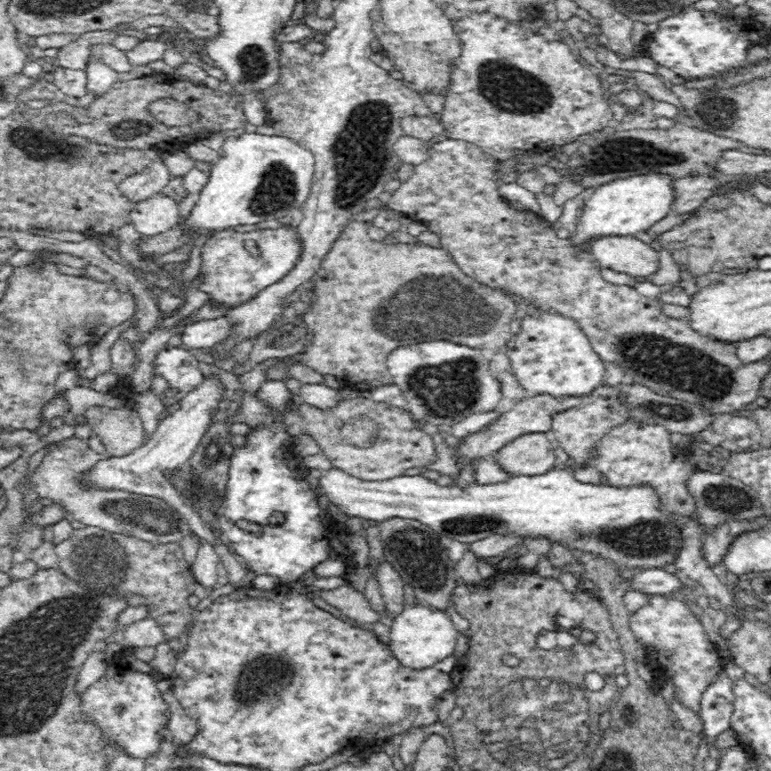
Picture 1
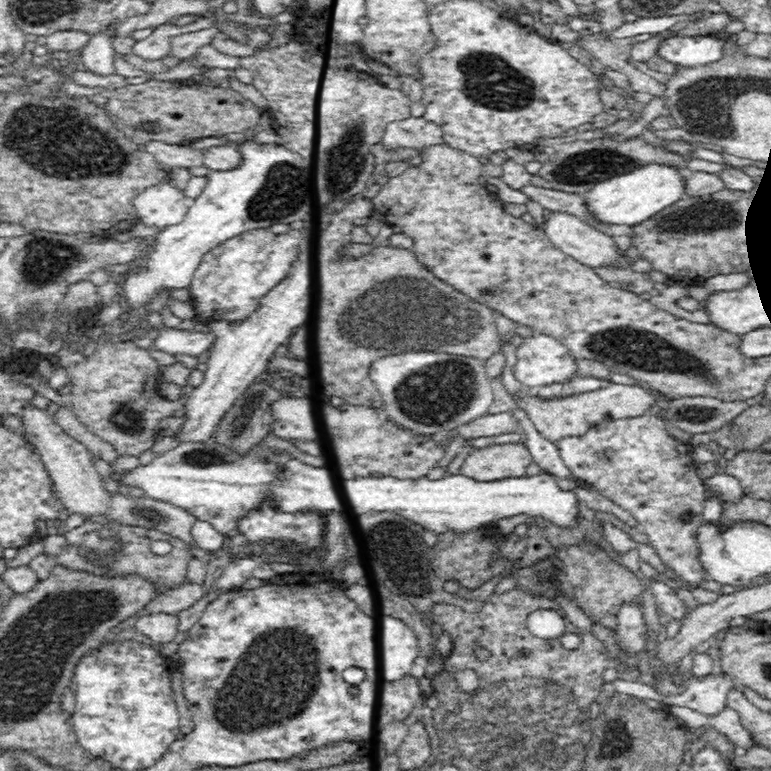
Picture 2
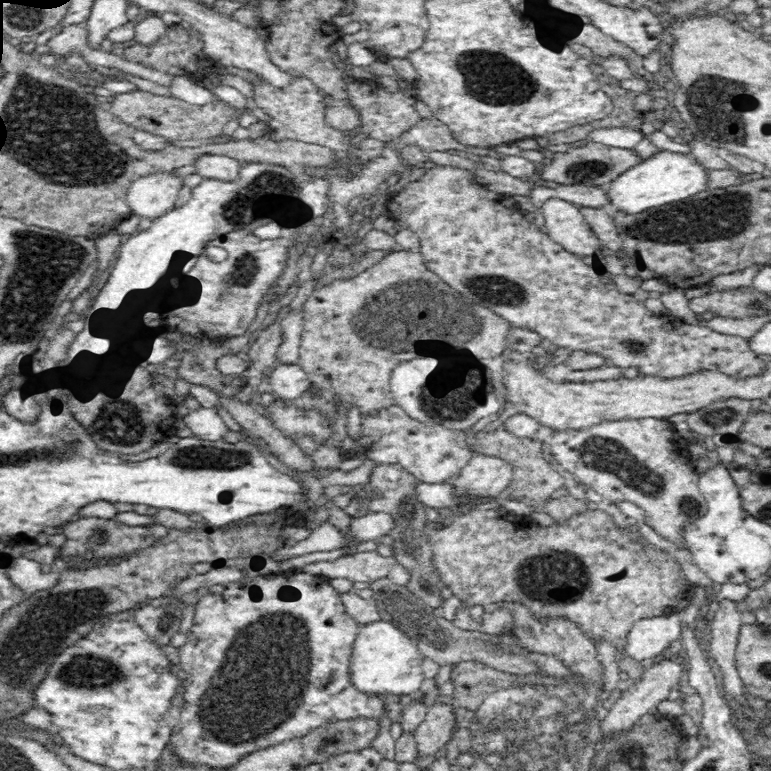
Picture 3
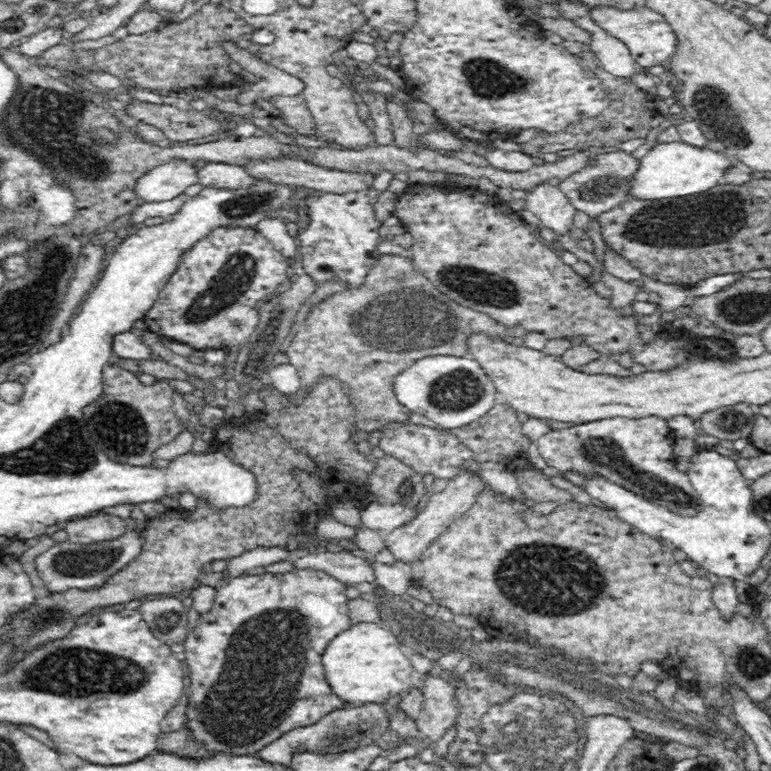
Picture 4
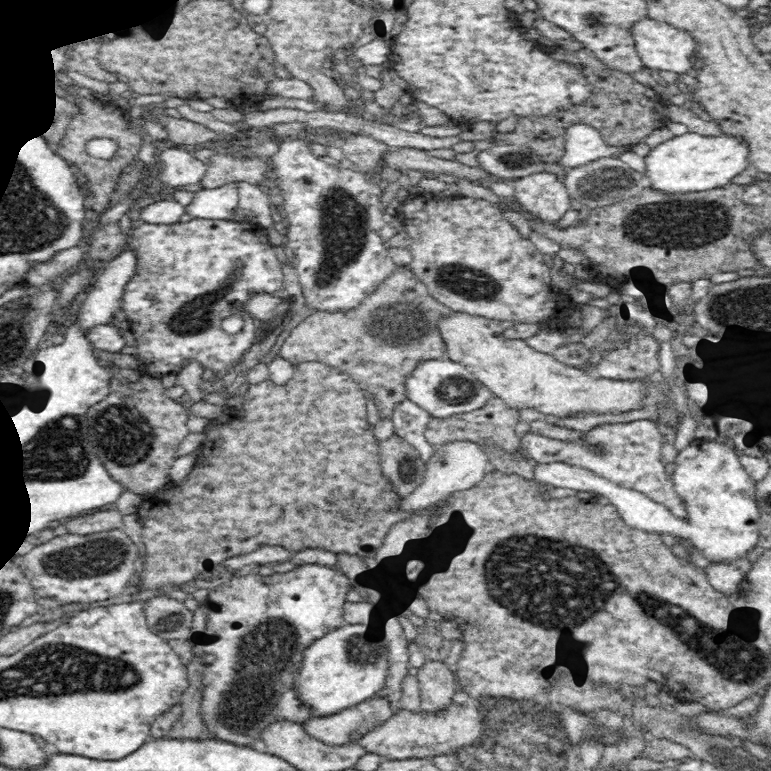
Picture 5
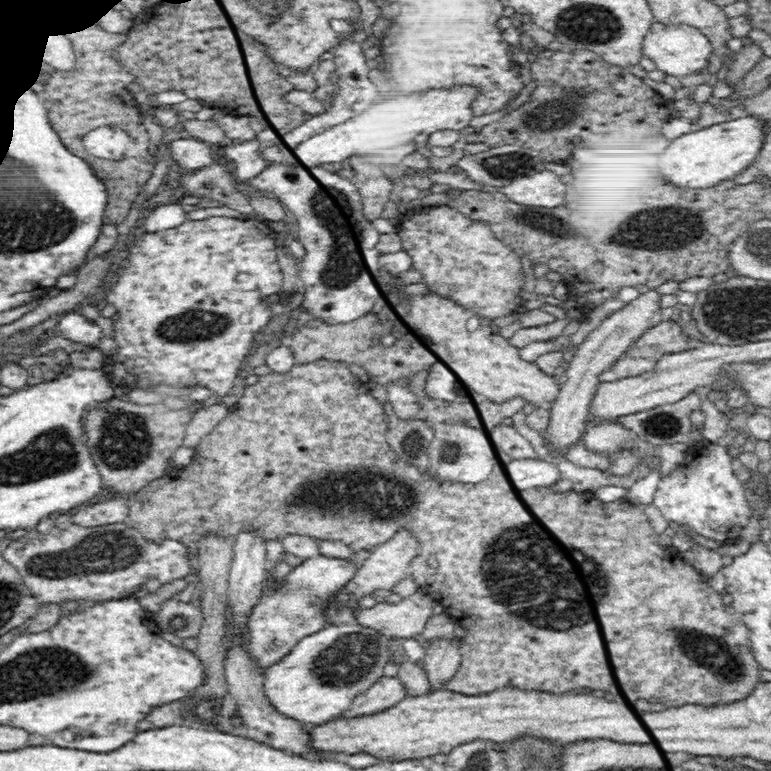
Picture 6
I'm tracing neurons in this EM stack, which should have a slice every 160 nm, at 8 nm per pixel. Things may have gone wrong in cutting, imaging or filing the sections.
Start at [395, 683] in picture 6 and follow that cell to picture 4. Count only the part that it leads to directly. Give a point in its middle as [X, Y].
[348, 730]

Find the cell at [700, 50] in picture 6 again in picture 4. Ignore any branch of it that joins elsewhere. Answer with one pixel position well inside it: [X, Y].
[651, 39]

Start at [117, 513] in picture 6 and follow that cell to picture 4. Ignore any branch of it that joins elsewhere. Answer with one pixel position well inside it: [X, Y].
[105, 528]

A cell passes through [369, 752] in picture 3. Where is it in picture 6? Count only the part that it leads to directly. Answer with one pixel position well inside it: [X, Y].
[264, 725]

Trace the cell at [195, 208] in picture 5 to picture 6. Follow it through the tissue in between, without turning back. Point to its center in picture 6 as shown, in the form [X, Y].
[245, 154]

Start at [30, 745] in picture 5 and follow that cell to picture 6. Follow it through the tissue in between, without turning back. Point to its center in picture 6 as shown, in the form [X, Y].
[3, 739]

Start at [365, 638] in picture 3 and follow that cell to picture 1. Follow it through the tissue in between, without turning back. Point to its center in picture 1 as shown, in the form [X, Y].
[422, 635]

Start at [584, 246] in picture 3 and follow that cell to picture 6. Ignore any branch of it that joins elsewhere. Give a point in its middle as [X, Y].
[544, 189]

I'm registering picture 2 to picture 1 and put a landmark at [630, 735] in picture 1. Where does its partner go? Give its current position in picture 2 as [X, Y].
[619, 736]

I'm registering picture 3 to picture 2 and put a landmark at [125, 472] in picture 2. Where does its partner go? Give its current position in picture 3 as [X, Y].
[120, 472]

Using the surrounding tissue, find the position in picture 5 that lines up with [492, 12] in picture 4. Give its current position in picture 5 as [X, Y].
[492, 12]

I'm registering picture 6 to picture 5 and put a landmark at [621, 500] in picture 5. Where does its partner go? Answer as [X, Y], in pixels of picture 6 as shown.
[612, 505]

